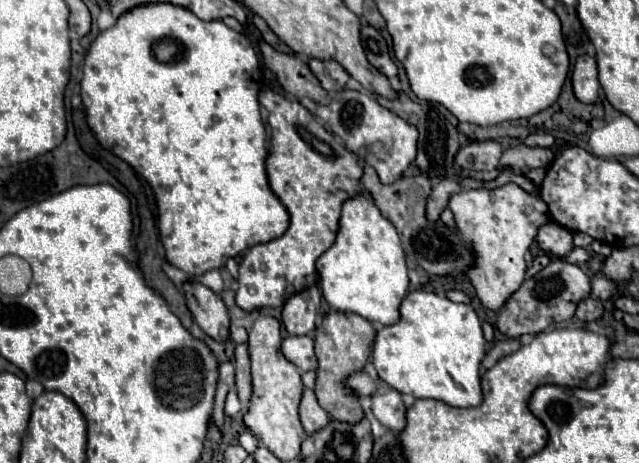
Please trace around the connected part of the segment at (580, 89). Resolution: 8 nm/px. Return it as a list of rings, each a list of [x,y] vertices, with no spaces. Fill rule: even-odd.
[[[580,55],[572,69],[572,87],[576,99],[582,103],[594,103],[598,97],[598,75],[596,75],[596,61],[590,55]]]

